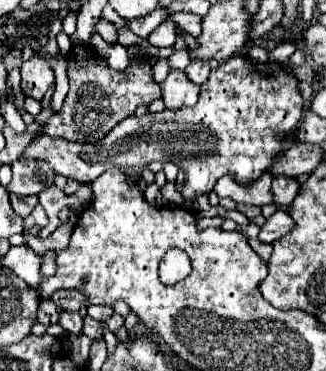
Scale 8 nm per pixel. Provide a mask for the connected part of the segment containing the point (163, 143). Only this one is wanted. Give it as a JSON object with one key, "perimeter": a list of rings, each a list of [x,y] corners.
{"perimeter":[[[233,55],[211,71],[193,107],[165,109],[143,117],[131,115],[99,143],[75,143],[41,135],[29,143],[23,157],[49,161],[55,173],[79,183],[95,181],[111,165],[125,169],[145,167],[151,161],[173,161],[185,171],[183,201],[193,203],[199,195],[211,193],[223,175],[247,185],[275,163],[285,137],[297,129],[303,117],[303,97],[297,85],[299,79],[279,63],[255,63],[247,55]]]}

